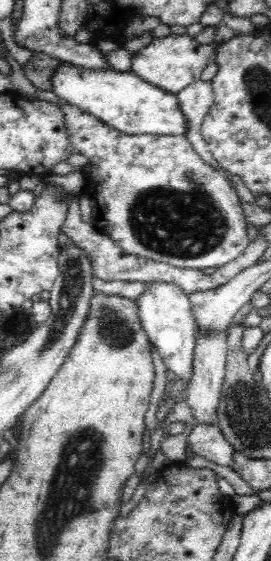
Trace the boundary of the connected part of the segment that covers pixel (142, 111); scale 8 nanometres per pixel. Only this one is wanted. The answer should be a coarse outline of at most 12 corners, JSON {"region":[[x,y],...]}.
{"region":[[62,62],[59,102],[127,135],[183,135],[175,94]]}

